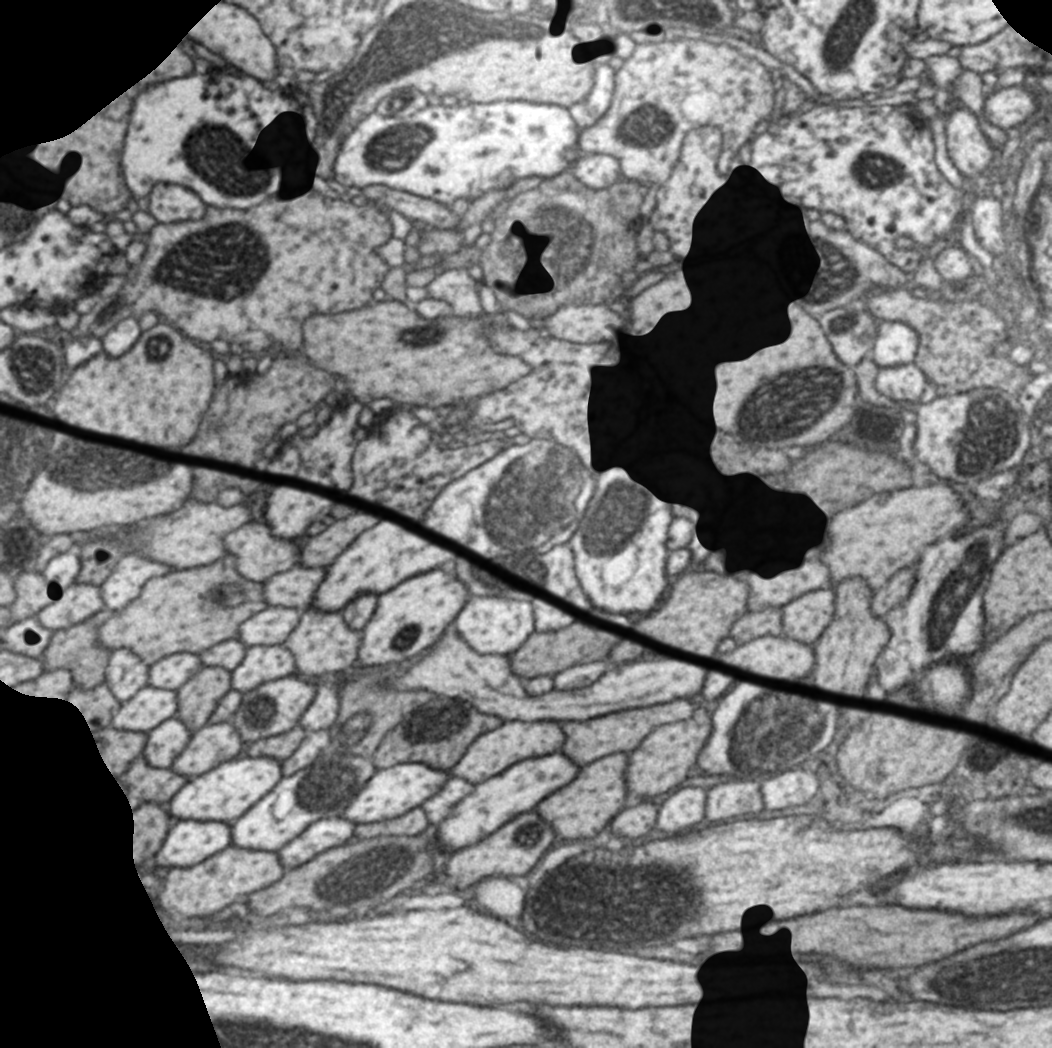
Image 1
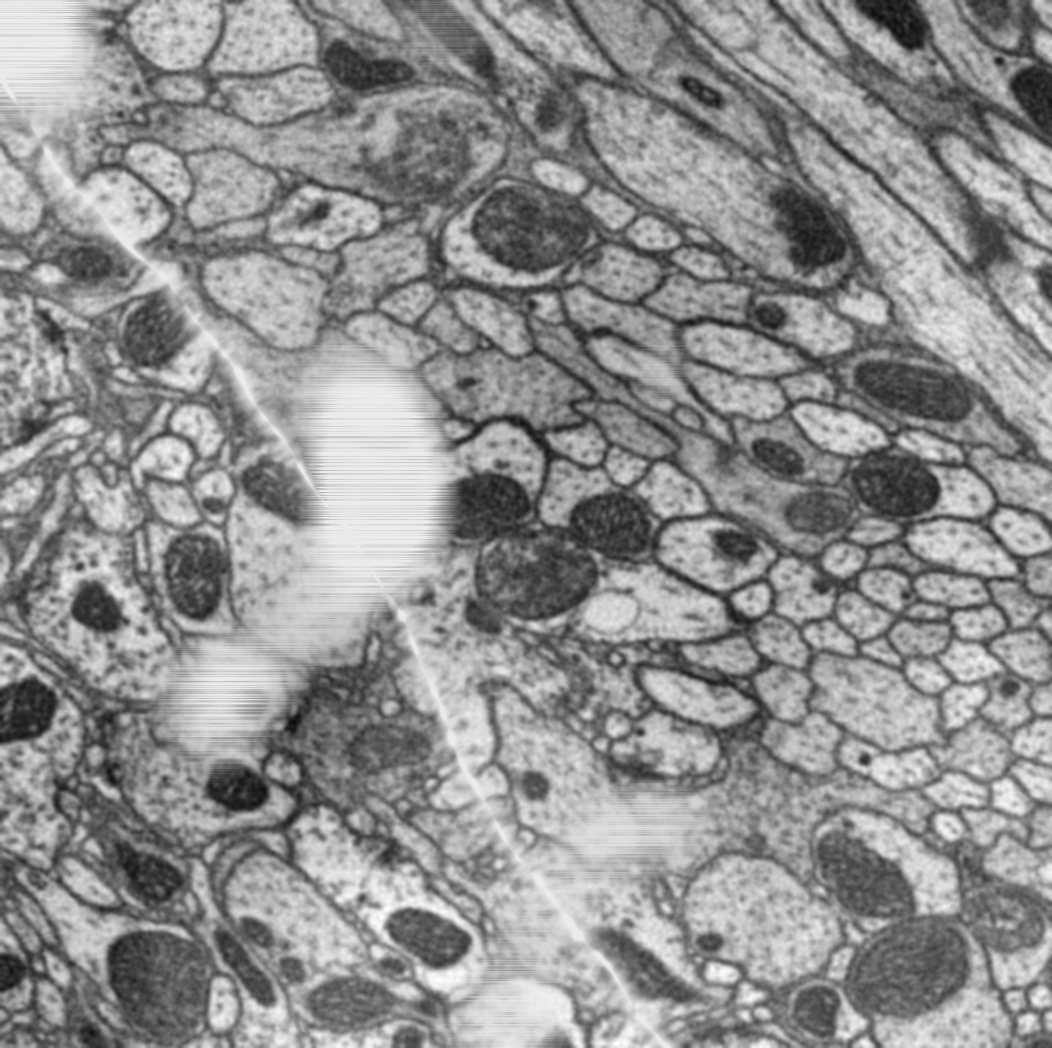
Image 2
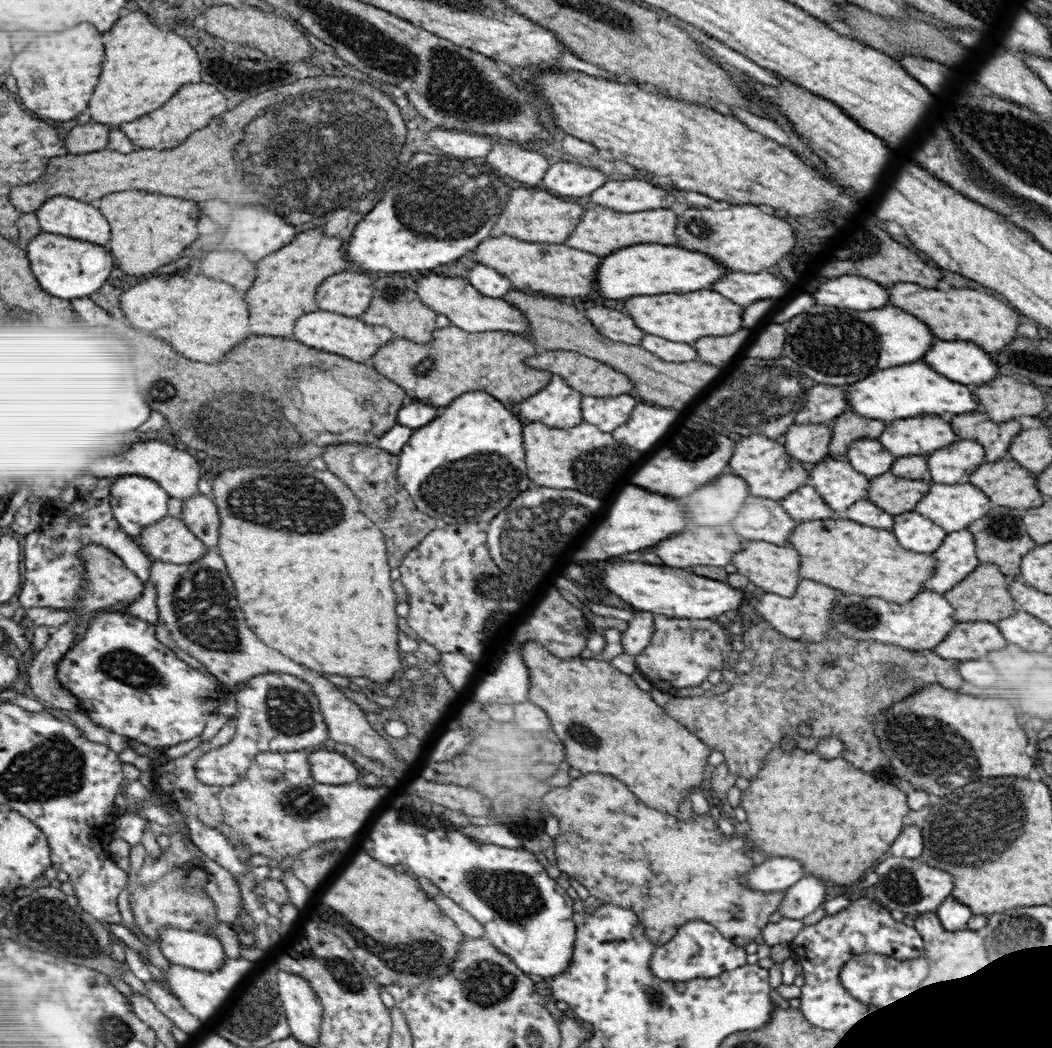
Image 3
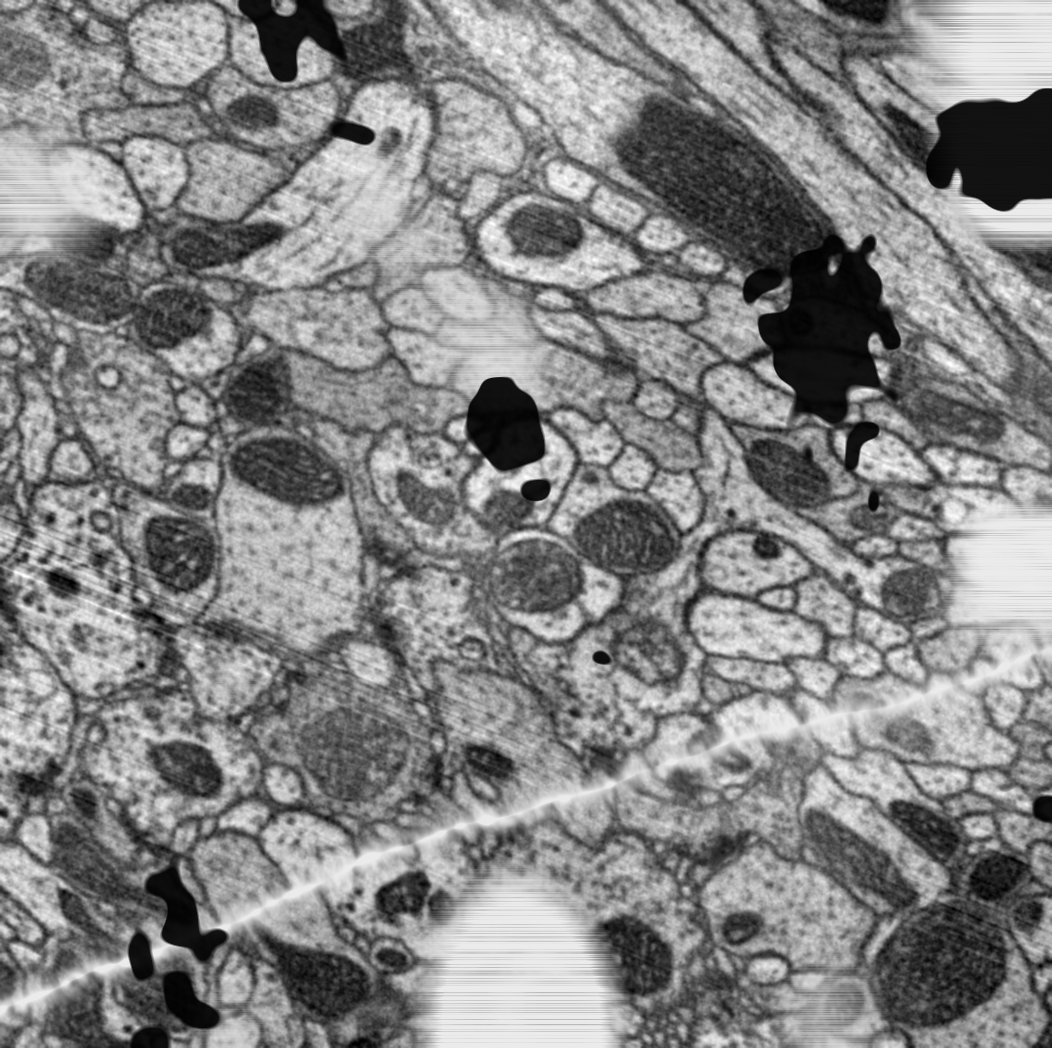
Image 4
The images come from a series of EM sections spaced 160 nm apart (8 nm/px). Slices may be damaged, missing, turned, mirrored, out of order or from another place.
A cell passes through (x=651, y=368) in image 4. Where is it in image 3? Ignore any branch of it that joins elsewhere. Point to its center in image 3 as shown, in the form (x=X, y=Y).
(x=555, y=271)

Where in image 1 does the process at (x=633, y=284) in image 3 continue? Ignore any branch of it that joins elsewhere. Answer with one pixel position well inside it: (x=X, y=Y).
(x=494, y=802)

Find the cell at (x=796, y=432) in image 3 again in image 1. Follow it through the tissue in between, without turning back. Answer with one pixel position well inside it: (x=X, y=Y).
(x=322, y=711)

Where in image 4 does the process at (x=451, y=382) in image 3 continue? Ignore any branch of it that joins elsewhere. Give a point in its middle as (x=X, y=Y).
(x=545, y=377)

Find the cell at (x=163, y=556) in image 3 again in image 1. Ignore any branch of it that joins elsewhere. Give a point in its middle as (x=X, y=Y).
(x=954, y=341)

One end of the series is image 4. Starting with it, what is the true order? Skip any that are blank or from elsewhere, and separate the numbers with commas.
4, 1, 2, 3

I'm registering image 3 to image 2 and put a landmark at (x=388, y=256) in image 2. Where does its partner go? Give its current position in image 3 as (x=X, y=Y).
(x=323, y=254)

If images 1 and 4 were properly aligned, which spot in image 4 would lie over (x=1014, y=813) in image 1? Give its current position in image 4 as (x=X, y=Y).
(x=415, y=11)

